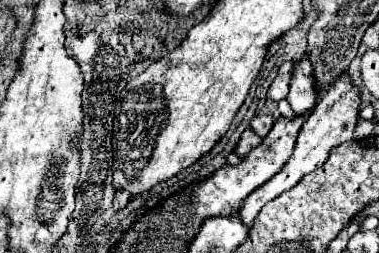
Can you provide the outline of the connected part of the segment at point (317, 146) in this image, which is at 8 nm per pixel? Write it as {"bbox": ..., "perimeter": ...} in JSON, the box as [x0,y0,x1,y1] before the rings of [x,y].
{"bbox":[241,76,361,224],"perimeter":[[[339,76],[329,86],[329,90],[321,96],[317,108],[309,114],[307,122],[301,126],[301,132],[299,132],[297,142],[295,142],[295,150],[289,156],[287,164],[281,168],[281,172],[277,172],[271,180],[267,180],[263,186],[259,186],[255,192],[251,192],[249,198],[245,200],[245,204],[241,206],[241,220],[245,224],[251,224],[257,218],[259,210],[267,202],[271,202],[275,196],[283,194],[285,190],[291,190],[305,174],[309,174],[315,168],[319,168],[327,160],[331,148],[335,148],[337,144],[355,140],[355,134],[353,132],[355,132],[355,126],[359,122],[359,104],[361,104],[359,88],[353,84],[353,80],[349,76]]]}

